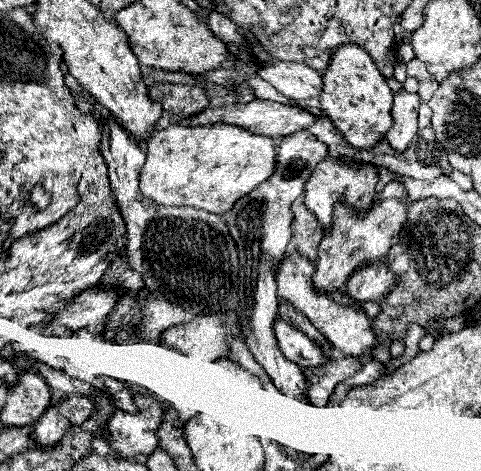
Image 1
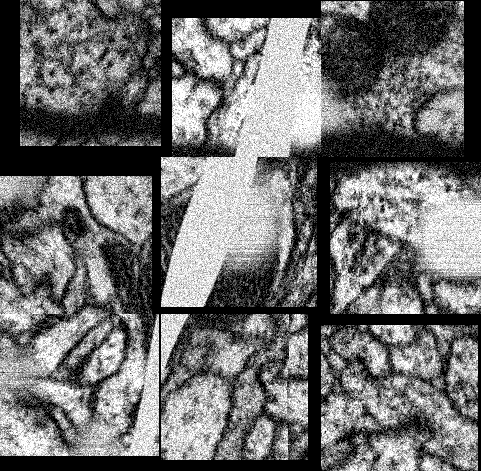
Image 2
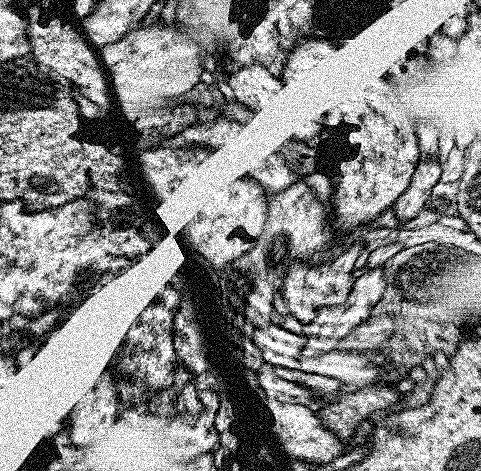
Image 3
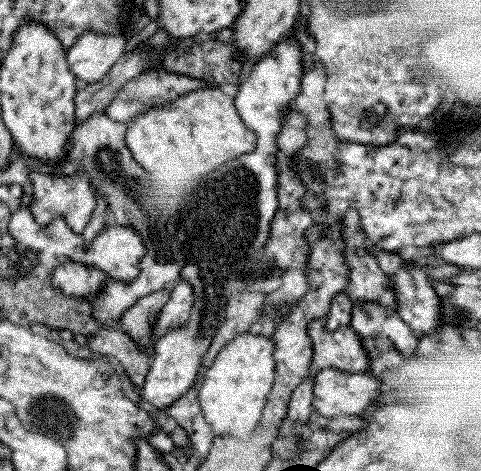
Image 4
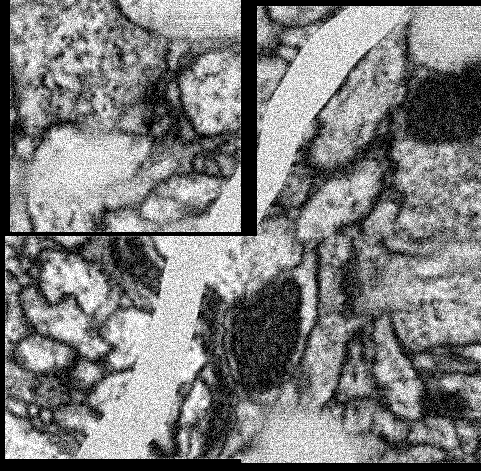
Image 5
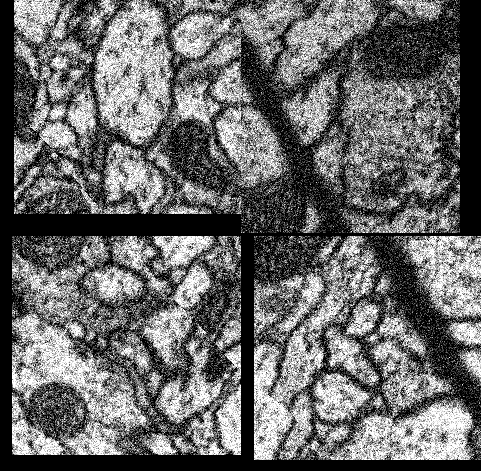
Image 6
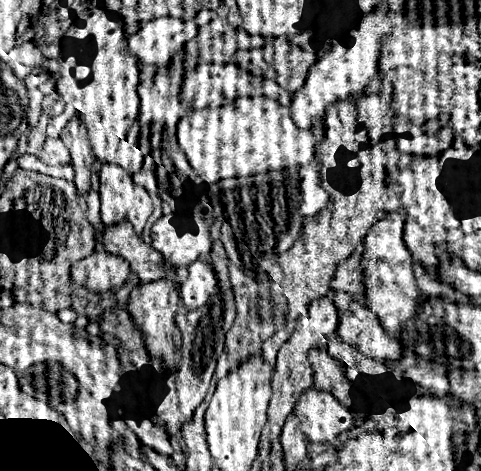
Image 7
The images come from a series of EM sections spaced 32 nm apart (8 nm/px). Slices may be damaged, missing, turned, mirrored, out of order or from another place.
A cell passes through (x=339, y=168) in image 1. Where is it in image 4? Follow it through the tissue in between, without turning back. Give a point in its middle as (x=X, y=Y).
(x=73, y=198)

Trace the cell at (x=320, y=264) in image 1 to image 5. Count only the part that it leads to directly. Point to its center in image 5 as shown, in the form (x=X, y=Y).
(x=65, y=323)

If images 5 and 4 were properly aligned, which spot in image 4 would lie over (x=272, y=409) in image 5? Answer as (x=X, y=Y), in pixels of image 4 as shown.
(x=272, y=297)

